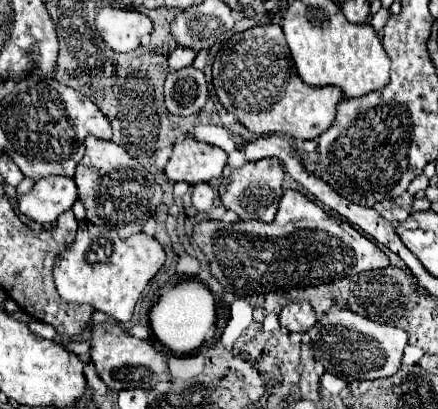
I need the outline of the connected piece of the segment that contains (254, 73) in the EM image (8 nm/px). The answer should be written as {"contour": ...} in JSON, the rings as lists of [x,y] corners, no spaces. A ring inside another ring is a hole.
{"contour":[[[279,24],[255,26],[229,36],[219,54],[215,56],[211,70],[213,70],[213,88],[219,102],[227,112],[233,112],[237,120],[253,134],[279,134],[295,140],[315,140],[331,126],[331,122],[335,120],[337,102],[343,98],[343,92],[339,88],[331,86],[313,88],[299,78]]]}

